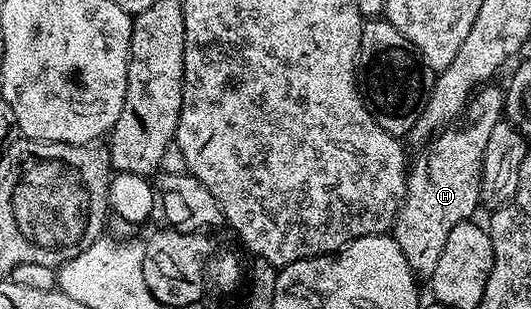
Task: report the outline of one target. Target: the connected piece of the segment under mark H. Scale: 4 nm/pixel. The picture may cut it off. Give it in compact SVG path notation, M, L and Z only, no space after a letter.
M490 82L485 86L478 89L473 96L470 97L466 108L463 110L462 115L455 118L453 122L446 125L441 132L437 133L429 141L428 147L418 156L418 161L411 163L408 168L408 175L406 178L406 187L404 189L404 199L401 208L398 209L398 216L394 219L394 227L392 235L394 241L400 246L400 250L404 250L404 258L408 258L408 266L412 266L415 276L419 278L428 278L436 270L436 262L440 262L440 254L444 250L445 244L448 242L448 234L452 234L452 226L460 226L460 222L471 219L475 214L474 211L480 208L480 201L478 195L480 194L480 178L482 177L482 155L488 146L488 138L492 134L492 126L496 126L504 116L504 92L501 87L497 88L497 83Z

